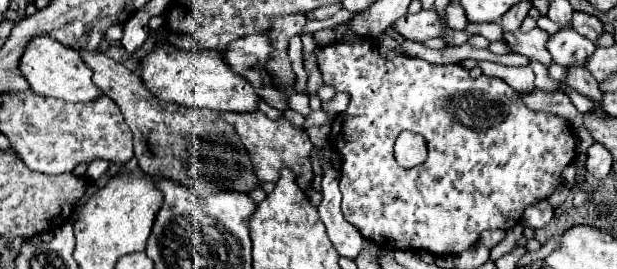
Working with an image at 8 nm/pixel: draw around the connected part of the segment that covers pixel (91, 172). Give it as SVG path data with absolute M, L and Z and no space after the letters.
M98 159L98 161L92 161L90 165L88 165L88 177L92 179L92 181L96 181L102 177L102 175L107 171L110 167L110 162Z

